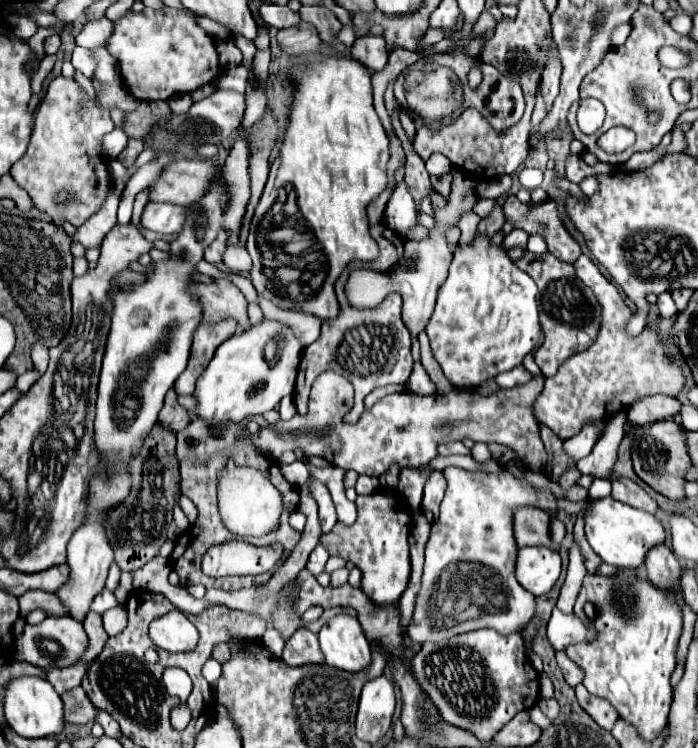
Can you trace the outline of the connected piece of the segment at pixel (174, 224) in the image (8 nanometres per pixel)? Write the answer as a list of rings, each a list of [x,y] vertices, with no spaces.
[[[148,203],[142,213],[142,225],[158,233],[180,233],[186,221],[186,207],[172,203]]]

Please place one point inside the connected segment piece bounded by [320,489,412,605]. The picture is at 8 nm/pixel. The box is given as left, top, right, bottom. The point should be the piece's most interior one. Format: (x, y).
(377, 542)

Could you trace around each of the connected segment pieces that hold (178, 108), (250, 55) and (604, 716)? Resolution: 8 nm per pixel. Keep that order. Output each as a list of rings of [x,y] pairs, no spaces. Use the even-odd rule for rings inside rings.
[[[184,94],[172,97],[167,102],[173,113],[186,113],[194,101],[189,94]]]
[[[236,37],[234,39],[236,41],[236,45],[238,45],[238,49],[242,51],[242,65],[252,65],[252,59],[254,59],[254,53],[256,53],[256,47],[254,47],[254,41],[248,41],[248,39],[240,39],[240,37]]]
[[[578,685],[578,687],[576,687],[576,697],[578,697],[580,707],[584,707],[584,711],[586,711],[602,729],[608,729],[608,731],[610,731],[610,729],[614,727],[614,723],[618,721],[618,713],[616,713],[616,709],[614,709],[608,701],[590,695],[584,685]]]

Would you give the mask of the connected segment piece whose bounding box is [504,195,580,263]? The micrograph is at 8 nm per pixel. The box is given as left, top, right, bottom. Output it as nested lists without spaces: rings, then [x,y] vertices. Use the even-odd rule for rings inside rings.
[[[508,195],[504,201],[504,213],[506,221],[514,227],[524,229],[530,235],[540,233],[548,243],[548,251],[560,261],[574,263],[580,257],[580,245],[562,225],[554,201],[546,201],[540,207],[526,211],[526,205],[520,203],[516,195]]]

